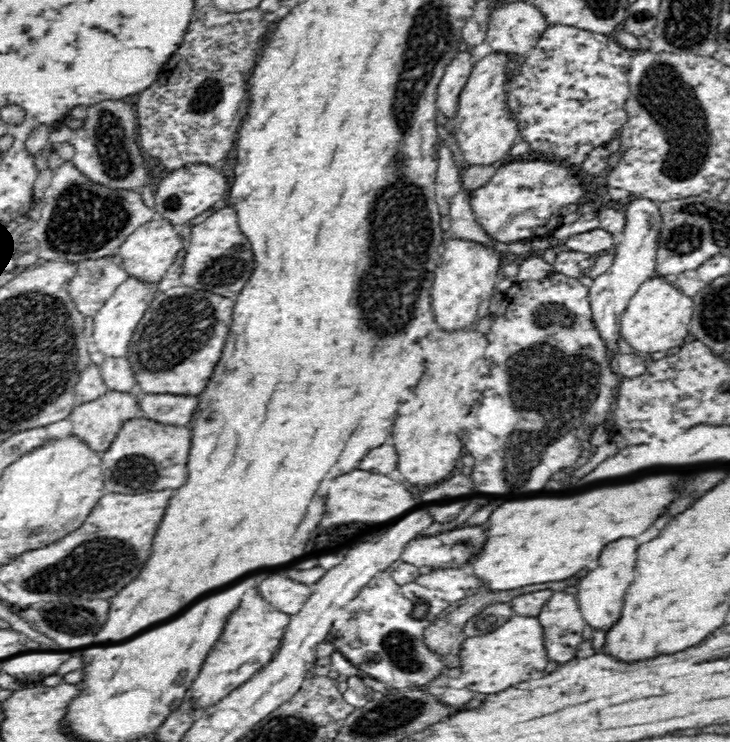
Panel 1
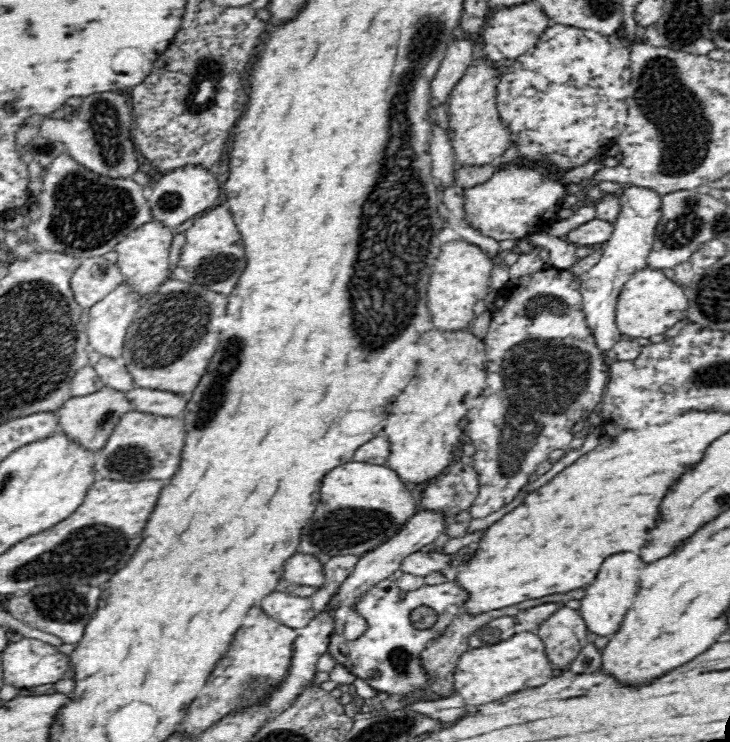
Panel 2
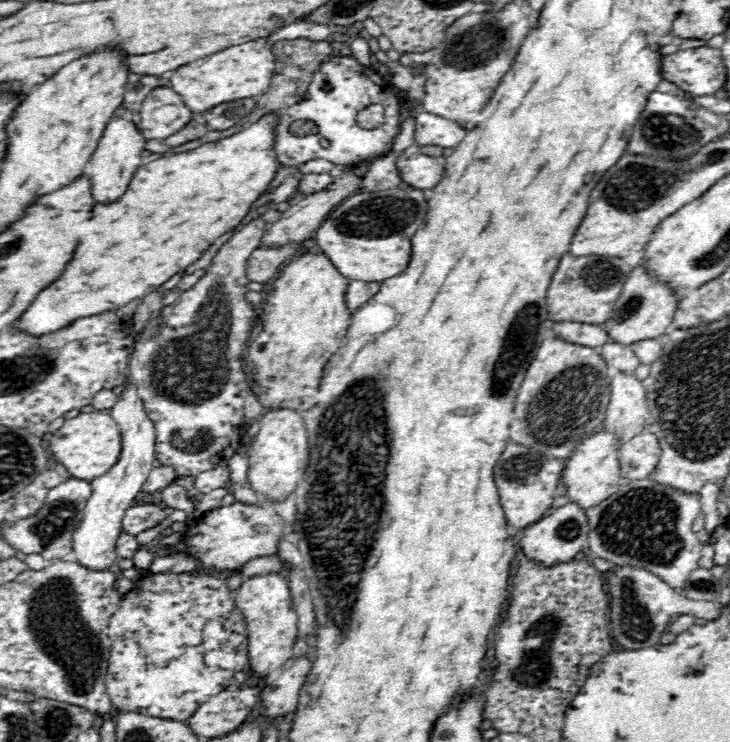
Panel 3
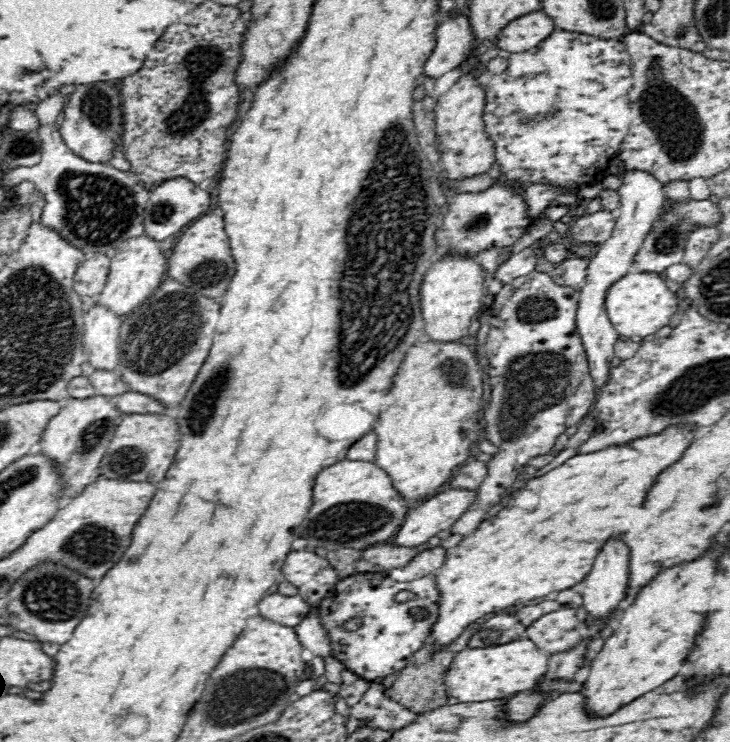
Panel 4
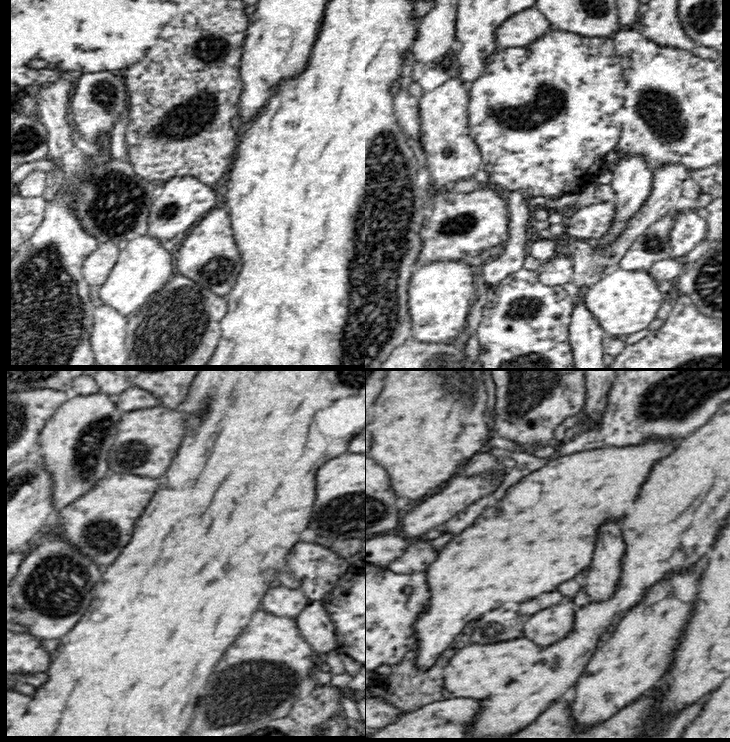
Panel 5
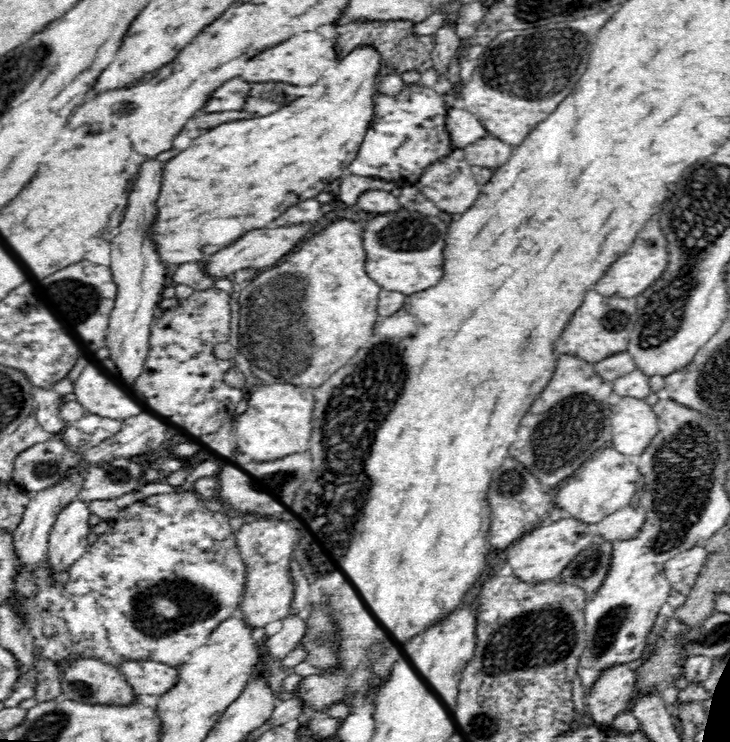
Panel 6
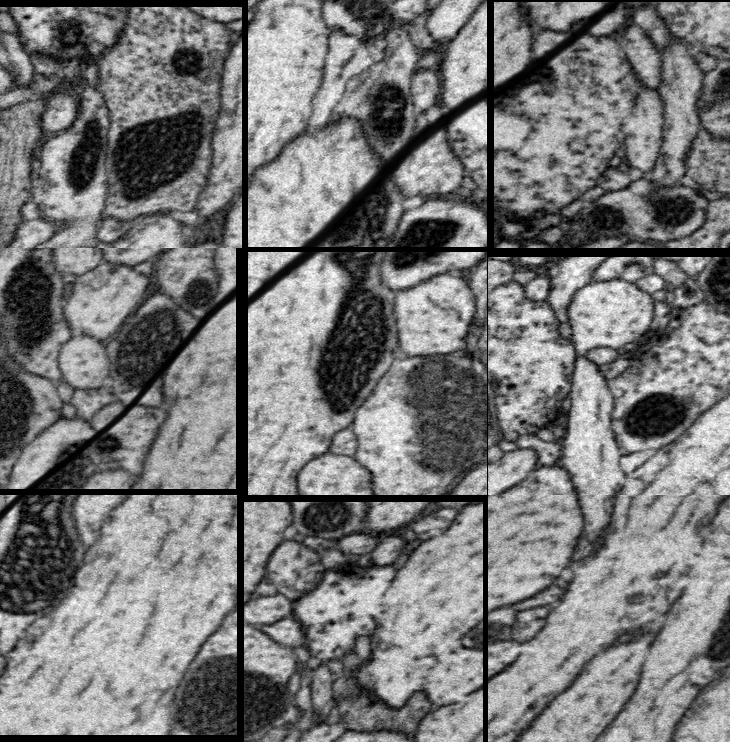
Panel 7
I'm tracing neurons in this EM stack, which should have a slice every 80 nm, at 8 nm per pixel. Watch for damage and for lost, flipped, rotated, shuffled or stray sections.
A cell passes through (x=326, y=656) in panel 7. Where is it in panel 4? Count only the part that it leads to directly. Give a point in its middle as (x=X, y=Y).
(x=383, y=647)

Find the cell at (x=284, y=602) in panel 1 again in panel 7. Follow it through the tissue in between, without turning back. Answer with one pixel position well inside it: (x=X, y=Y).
(x=263, y=611)

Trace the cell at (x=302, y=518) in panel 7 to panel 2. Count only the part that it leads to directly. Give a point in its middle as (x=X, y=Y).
(x=362, y=505)

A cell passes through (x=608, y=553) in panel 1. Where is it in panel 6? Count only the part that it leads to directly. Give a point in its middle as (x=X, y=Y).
(x=140, y=277)

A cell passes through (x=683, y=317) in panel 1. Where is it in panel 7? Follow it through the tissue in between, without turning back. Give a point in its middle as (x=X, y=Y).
(x=607, y=315)

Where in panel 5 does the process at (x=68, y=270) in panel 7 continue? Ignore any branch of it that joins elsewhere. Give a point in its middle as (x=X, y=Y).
(x=98, y=267)

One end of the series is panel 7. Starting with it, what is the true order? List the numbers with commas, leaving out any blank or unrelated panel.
7, 6, 5, 4, 3, 2, 1

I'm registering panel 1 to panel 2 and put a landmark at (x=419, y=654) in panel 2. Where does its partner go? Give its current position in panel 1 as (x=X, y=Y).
(x=415, y=641)

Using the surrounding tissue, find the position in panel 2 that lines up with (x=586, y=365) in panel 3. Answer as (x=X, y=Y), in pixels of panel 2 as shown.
(x=144, y=371)

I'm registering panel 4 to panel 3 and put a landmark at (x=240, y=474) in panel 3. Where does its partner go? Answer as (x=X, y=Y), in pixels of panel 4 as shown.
(x=493, y=271)

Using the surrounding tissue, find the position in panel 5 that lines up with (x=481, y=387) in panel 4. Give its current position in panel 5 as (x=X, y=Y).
(x=482, y=383)

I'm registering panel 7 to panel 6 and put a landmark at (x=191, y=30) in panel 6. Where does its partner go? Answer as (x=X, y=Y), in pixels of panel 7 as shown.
(x=580, y=685)

